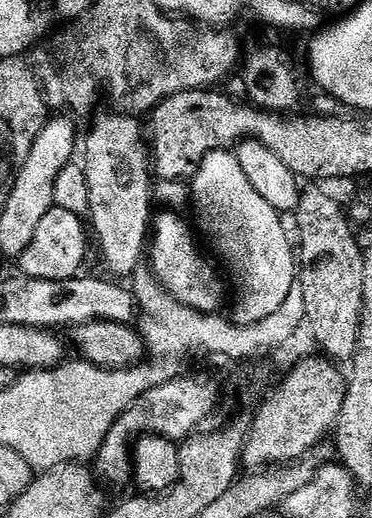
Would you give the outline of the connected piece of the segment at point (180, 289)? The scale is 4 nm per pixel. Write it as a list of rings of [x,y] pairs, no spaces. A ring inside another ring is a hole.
[[[161,210],[158,216],[156,213],[151,224],[151,267],[159,277],[162,287],[178,302],[194,308],[195,311],[216,313],[220,304],[227,300],[226,281],[217,277],[216,270],[209,265],[208,258],[201,253],[201,248],[197,245],[198,237],[194,229],[191,224],[189,229],[188,222],[181,215],[177,210]]]

